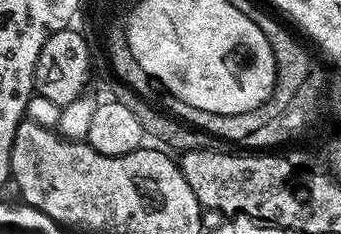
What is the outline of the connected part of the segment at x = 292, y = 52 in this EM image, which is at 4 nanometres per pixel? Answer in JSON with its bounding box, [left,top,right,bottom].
[160,38,314,144]

